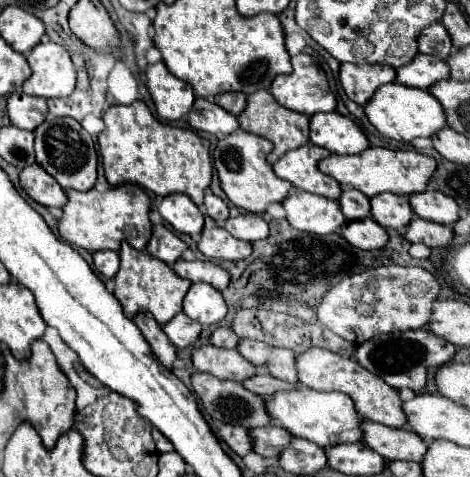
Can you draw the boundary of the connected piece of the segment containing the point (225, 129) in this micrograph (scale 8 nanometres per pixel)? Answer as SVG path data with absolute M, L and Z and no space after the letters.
M195 100L193 108L187 114L187 122L193 130L209 132L217 138L223 138L239 128L239 122L229 112L223 112L215 102L209 100Z

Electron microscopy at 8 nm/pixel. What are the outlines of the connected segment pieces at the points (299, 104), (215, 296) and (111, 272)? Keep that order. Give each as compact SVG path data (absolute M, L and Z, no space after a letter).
M297 54L291 58L293 72L287 76L277 76L271 84L273 98L295 112L301 114L317 114L317 112L333 112L335 96L329 90L325 72L313 62L307 54Z
M191 284L183 300L183 312L203 326L211 326L225 318L227 306L221 292L211 288L211 284Z
M99 250L99 252L93 252L93 264L101 276L113 278L119 268L119 256L113 250Z

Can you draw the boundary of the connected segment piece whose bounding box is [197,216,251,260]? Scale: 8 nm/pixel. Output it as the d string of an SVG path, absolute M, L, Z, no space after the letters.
M205 216L205 228L201 232L197 248L203 256L217 260L245 260L251 254L251 244L235 240L225 228L221 228L209 216Z

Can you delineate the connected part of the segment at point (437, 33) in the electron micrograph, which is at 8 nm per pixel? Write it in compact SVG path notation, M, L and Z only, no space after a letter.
M431 24L421 30L417 38L417 46L421 54L431 54L447 60L451 50L451 38L447 36L447 30L441 24Z

